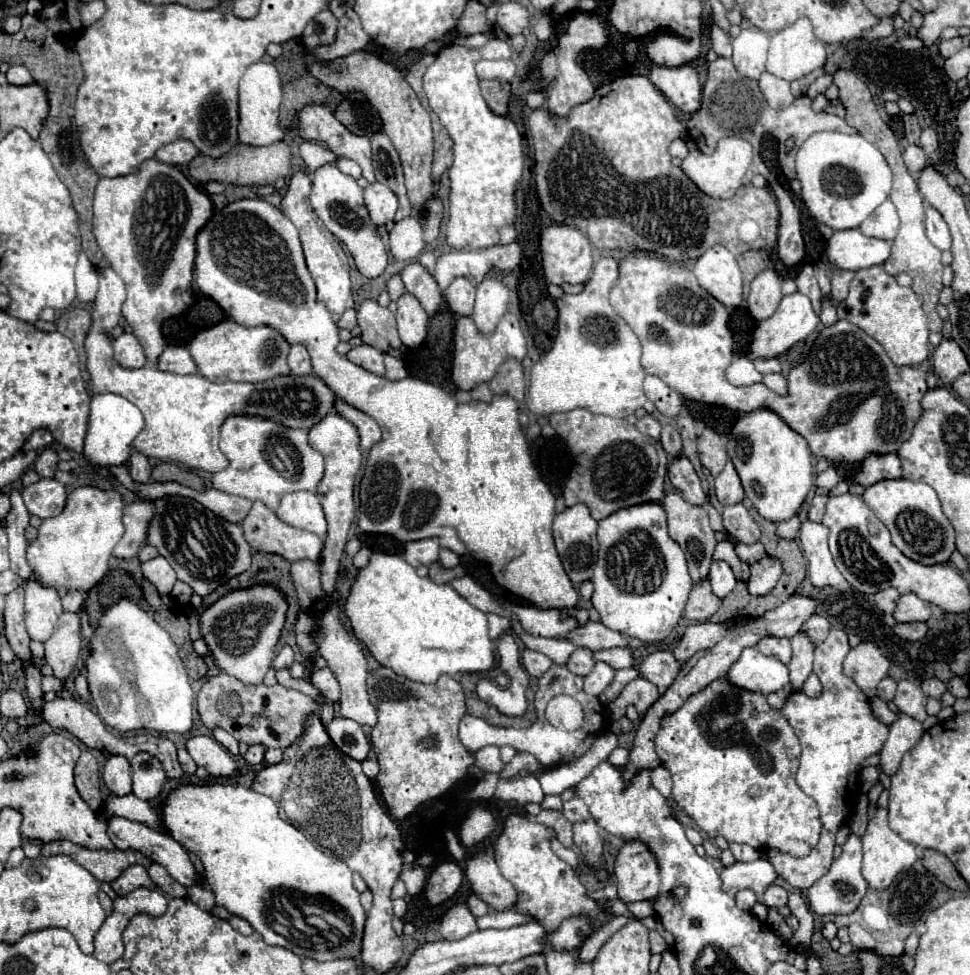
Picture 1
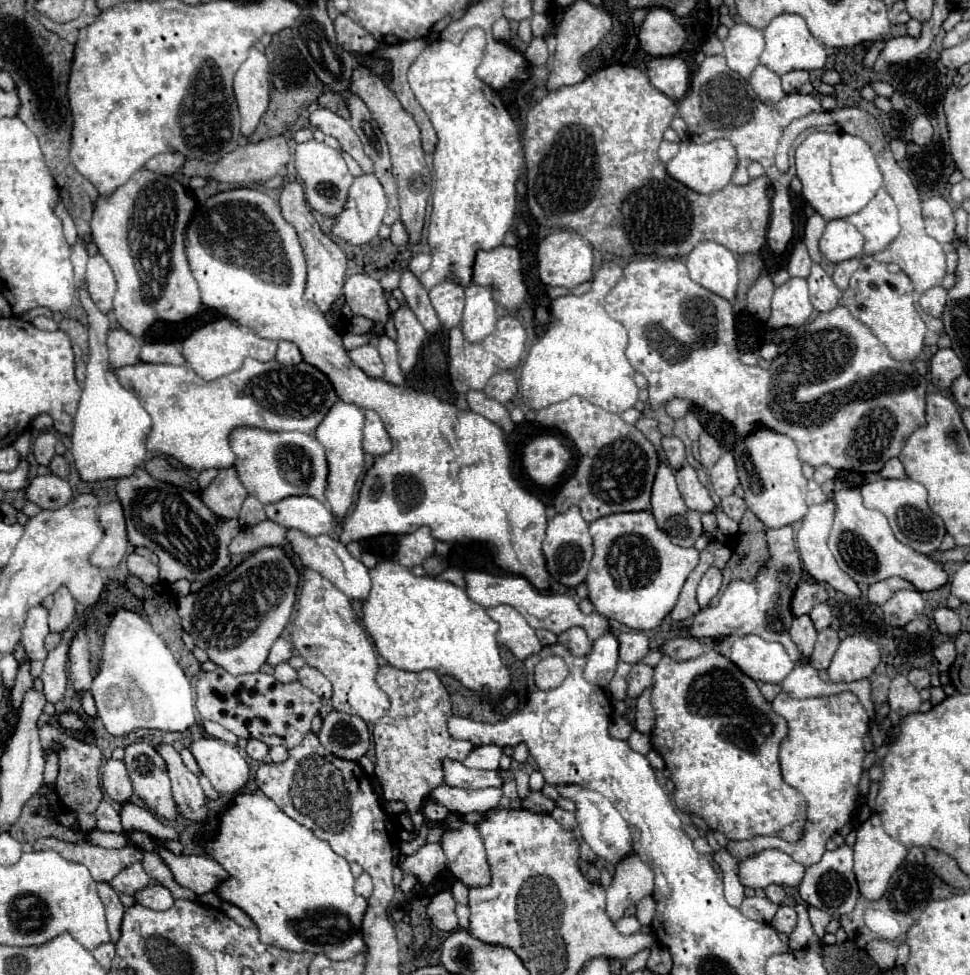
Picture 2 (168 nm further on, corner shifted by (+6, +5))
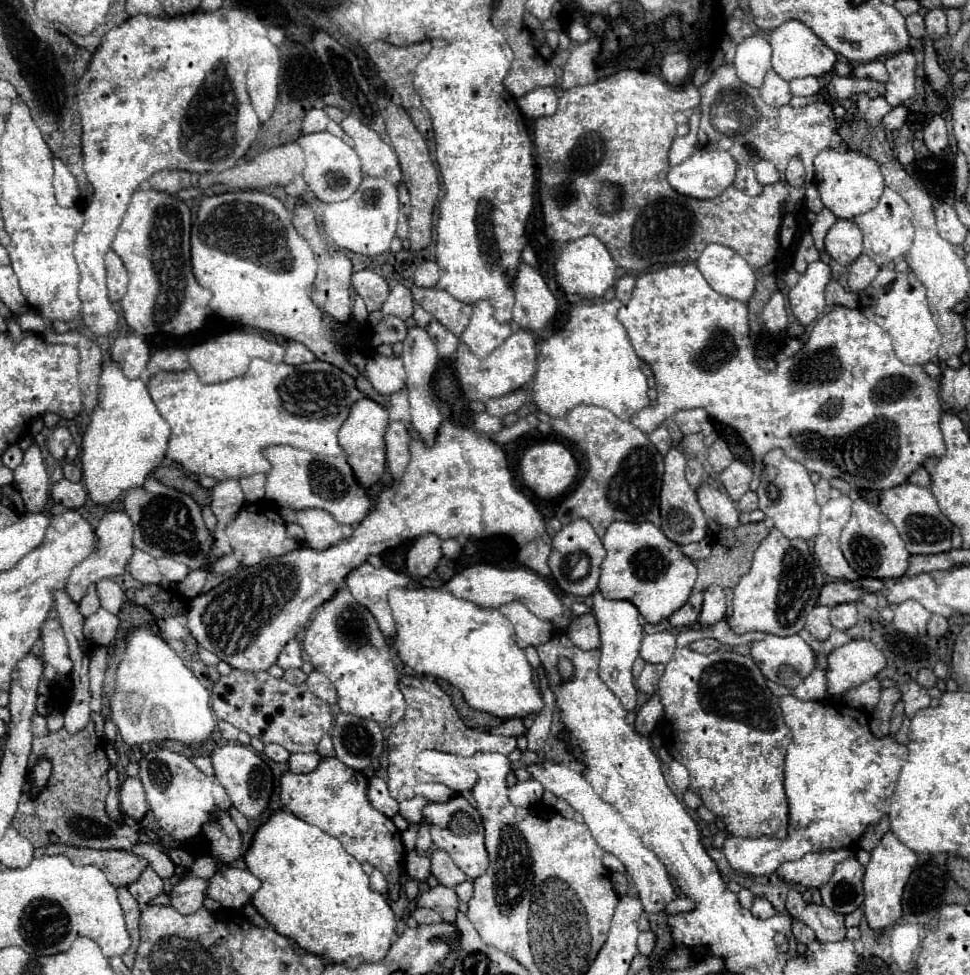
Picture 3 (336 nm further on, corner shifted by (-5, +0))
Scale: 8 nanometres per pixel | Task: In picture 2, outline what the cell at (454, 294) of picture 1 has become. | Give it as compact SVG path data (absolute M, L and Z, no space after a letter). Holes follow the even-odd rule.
M442 282L434 286L430 292L430 302L446 330L454 328L462 320L462 310L464 310L464 288L452 282Z

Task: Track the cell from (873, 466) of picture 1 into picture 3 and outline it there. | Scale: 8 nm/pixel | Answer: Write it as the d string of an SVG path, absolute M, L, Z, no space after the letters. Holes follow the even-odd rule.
M917 467L909 477L907 477L909 483L915 483L915 485L921 485L921 487L929 487L929 473L923 469L923 467Z

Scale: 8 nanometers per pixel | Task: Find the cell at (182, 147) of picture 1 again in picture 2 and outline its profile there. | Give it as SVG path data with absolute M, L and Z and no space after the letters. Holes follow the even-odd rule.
M178 152L160 154L160 156L154 156L152 160L146 162L146 170L156 172L156 174L164 174L164 176L172 176L184 166L184 160L186 158L182 158L182 154L178 154Z

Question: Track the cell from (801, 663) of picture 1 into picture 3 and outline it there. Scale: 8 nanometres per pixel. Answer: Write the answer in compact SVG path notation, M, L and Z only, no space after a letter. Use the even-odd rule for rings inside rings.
M815 607L805 619L805 629L817 641L827 641L831 631L833 631L833 627L829 623L829 607Z

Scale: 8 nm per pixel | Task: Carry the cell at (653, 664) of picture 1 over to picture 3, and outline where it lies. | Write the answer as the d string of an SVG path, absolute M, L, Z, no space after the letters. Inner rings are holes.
M701 639L701 641L695 641L689 645L691 651L697 651L697 653L703 653L703 655L709 655L717 649L721 649L721 643L715 641L715 639Z

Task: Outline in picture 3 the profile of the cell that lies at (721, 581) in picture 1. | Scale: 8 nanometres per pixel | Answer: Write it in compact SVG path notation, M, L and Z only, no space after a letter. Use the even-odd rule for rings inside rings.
M711 585L705 591L705 601L703 601L703 611L698 623L701 627L707 627L725 619L725 611L727 611L727 601L725 601L725 593L719 585Z

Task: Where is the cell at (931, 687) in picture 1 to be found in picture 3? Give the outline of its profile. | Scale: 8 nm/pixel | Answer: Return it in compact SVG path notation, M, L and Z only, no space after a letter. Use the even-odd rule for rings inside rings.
M921 669L921 671L919 671L919 677L917 677L917 683L919 683L921 687L925 687L925 689L931 689L931 687L935 687L937 677L935 677L935 673L933 673L931 669Z

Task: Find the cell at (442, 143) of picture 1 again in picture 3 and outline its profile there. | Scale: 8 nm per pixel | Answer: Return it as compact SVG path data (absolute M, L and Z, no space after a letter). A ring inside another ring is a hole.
M373 41L367 47L367 53L371 57L371 61L377 65L377 71L383 79L387 79L387 83L397 91L397 95L401 97L401 105L409 111L415 127L427 137L427 139L435 139L435 131L433 131L433 123L431 123L431 115L425 111L425 107L421 105L421 97L417 95L417 89L413 87L413 75L415 69L419 65L419 61L423 61L431 51L431 41L421 41L421 43L413 43L413 45L405 45L405 47L395 47L391 43L385 41Z

